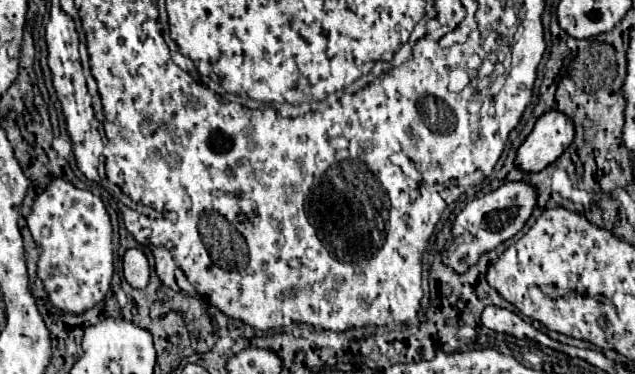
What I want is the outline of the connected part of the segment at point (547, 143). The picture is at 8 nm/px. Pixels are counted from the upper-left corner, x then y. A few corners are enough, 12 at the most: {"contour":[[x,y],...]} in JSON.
{"contour":[[545,112],[519,146],[515,166],[541,172],[573,142],[573,124]]}

